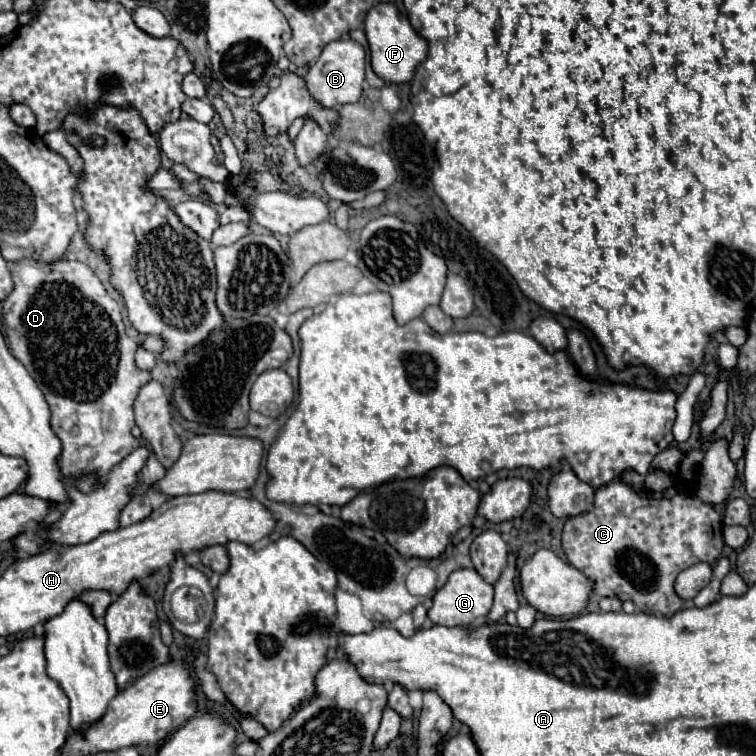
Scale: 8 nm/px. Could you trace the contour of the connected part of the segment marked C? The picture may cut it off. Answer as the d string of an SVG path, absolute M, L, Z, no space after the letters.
M610 482L614 486L602 486L594 492L594 506L580 516L566 520L562 528L562 548L568 562L584 572L594 582L596 596L614 596L620 600L632 600L642 612L660 612L662 616L672 616L686 606L686 602L676 594L674 580L676 576L696 564L696 562L714 562L722 554L722 516L714 506L704 504L698 496L676 496L672 500L660 500L646 504L640 494L622 482Z

